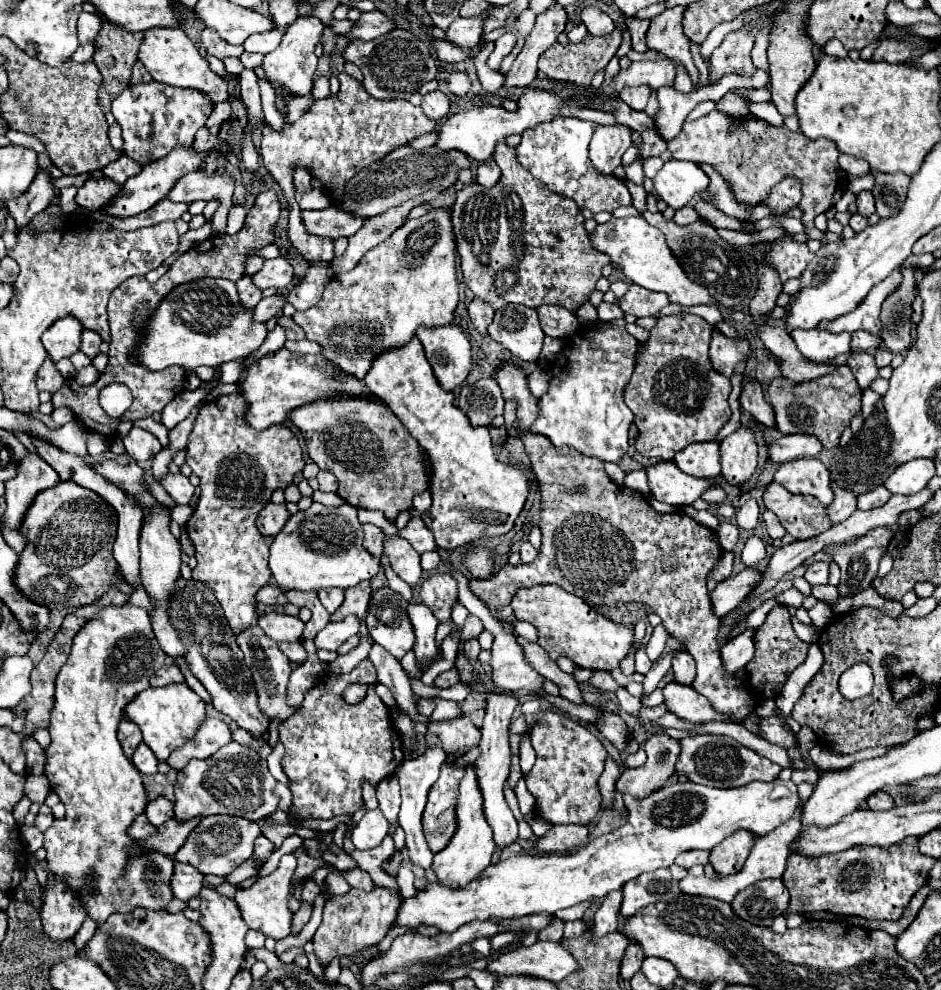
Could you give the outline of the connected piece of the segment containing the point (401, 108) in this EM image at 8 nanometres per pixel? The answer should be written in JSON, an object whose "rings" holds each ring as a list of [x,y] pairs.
{"rings":[[[340,73],[340,93],[330,95],[326,99],[316,99],[312,107],[296,123],[286,123],[282,131],[264,127],[260,155],[262,155],[264,167],[270,171],[270,175],[280,185],[280,189],[284,191],[290,203],[288,239],[292,247],[310,263],[316,263],[316,261],[330,263],[334,259],[333,241],[304,231],[304,225],[300,219],[300,207],[294,201],[292,175],[296,165],[310,169],[312,175],[324,183],[326,191],[332,193],[334,199],[338,199],[344,191],[346,181],[354,177],[358,171],[382,159],[396,147],[406,145],[414,137],[430,133],[434,129],[436,129],[436,121],[428,119],[420,107],[402,99],[378,101],[368,91],[364,91],[362,83],[358,83],[346,73]]]}

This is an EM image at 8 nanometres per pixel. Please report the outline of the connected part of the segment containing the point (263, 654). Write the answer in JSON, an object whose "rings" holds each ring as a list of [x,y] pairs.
{"rings":[[[252,625],[252,627],[244,629],[244,631],[240,631],[236,635],[236,643],[244,651],[244,657],[248,661],[248,667],[252,669],[252,675],[254,675],[254,681],[256,681],[260,709],[268,717],[288,719],[294,713],[294,709],[286,705],[286,687],[288,687],[288,677],[290,677],[288,657],[278,649],[278,643],[276,641],[272,641],[270,637],[264,635],[264,631],[258,625]]]}

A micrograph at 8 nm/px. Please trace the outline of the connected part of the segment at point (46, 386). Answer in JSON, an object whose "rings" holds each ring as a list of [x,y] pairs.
{"rings":[[[46,359],[44,361],[44,365],[40,367],[40,371],[38,371],[38,389],[40,391],[48,391],[48,393],[56,393],[56,391],[60,391],[62,389],[62,385],[64,385],[64,377],[56,371],[56,367],[54,367],[54,363],[50,361],[50,359]]]}

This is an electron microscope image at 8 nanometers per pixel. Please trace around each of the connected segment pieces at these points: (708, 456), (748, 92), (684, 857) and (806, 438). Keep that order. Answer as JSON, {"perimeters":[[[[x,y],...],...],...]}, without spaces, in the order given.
{"perimeters":[[[[692,443],[672,459],[684,473],[698,479],[714,479],[720,475],[720,451],[718,443]]],[[[767,88],[762,89],[732,89],[737,95],[749,99],[753,103],[771,101],[771,93]]],[[[686,851],[676,857],[676,865],[690,869],[694,865],[706,865],[708,863],[708,851]]],[[[786,435],[766,443],[770,463],[786,463],[800,457],[818,457],[822,443],[812,435]]]]}

